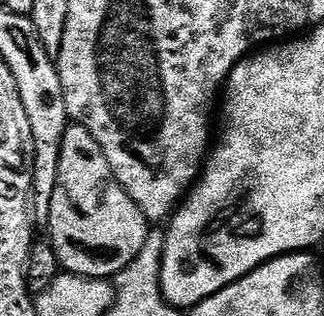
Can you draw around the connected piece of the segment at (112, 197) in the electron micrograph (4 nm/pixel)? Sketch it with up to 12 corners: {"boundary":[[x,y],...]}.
{"boundary":[[84,127],[62,137],[46,226],[65,272],[119,275],[143,209]]}

